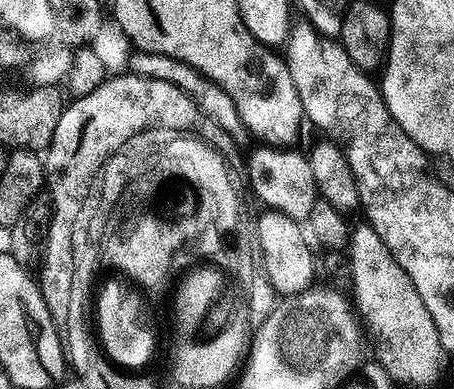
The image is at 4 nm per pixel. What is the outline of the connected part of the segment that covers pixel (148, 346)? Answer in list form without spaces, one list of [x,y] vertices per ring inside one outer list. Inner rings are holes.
[[[113,278],[100,283],[94,301],[94,325],[100,349],[111,364],[123,370],[137,372],[155,358],[157,340],[145,316],[142,295],[124,279]]]

